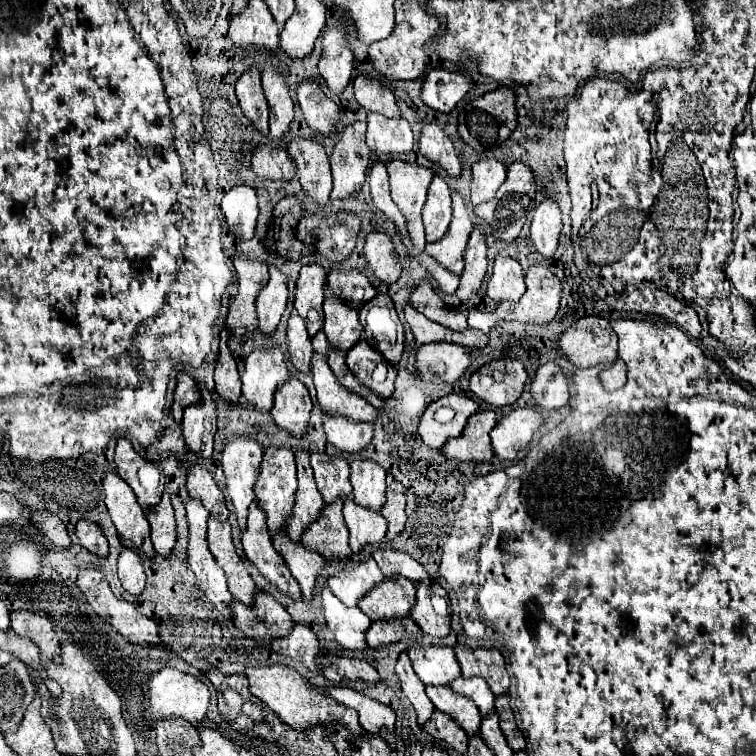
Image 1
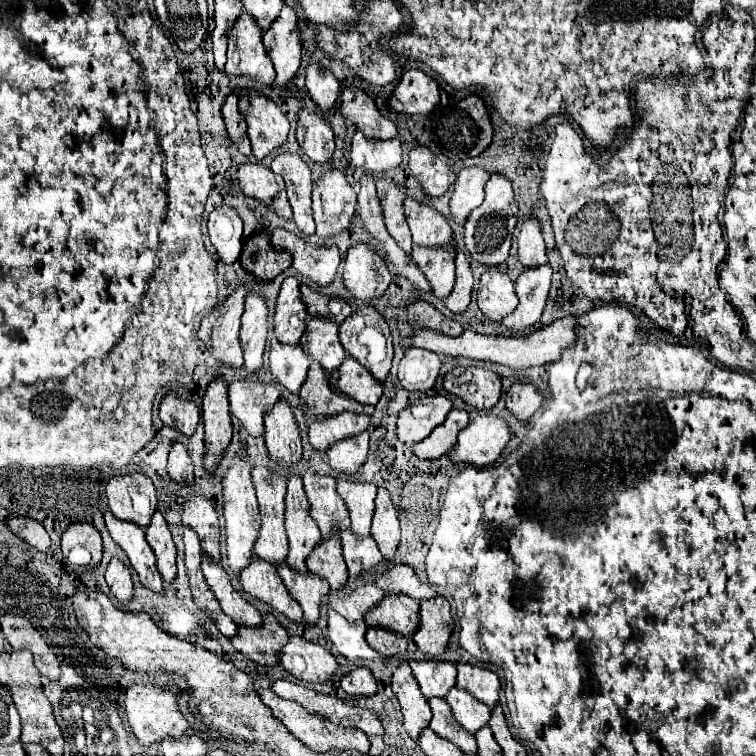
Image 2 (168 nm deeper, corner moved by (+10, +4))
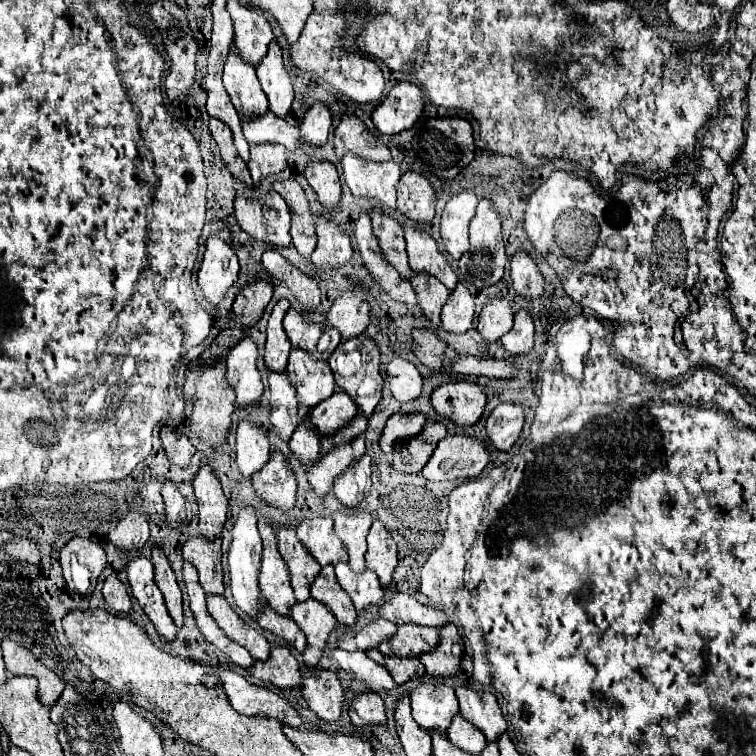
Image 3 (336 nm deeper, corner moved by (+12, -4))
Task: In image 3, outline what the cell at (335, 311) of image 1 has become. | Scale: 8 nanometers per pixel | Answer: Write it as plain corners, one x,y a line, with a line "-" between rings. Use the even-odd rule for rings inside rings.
292,349
290,353
288,379
296,387
298,403
308,409
334,393
334,379
328,363
320,363
300,349

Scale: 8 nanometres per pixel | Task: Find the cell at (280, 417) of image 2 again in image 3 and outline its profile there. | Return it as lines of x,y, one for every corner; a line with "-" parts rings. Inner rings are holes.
272,453
268,467
252,477
252,487
256,495
280,511
288,511
296,501
296,479
290,463
280,453

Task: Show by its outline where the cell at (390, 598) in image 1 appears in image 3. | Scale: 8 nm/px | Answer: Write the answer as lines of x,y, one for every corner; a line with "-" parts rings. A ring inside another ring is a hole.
398,627
398,635
380,643
384,655
394,657
420,657
422,653
432,651
440,641
440,633
432,627

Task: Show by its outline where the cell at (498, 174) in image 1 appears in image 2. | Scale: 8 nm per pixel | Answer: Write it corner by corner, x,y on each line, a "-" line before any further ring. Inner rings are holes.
464,167
458,173
458,183
454,185
454,195
450,199
450,213
456,223
464,225
468,213
484,201
484,185
490,177
488,171
480,167

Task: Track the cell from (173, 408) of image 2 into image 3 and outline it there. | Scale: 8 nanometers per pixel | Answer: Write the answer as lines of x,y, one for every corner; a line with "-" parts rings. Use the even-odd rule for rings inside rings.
162,427
160,431
160,439
162,439
162,447
166,451
166,457
180,469
188,469
190,459
194,455
194,445
190,443
190,439
186,435
176,435
174,431
170,431
168,427

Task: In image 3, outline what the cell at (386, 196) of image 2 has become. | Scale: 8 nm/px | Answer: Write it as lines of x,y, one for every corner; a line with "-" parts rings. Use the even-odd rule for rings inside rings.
374,211
370,217
372,217
372,231
374,231
374,237
378,239
380,251
384,253
388,263
398,271
398,275
408,281
412,277
412,269
408,267
402,227
384,213

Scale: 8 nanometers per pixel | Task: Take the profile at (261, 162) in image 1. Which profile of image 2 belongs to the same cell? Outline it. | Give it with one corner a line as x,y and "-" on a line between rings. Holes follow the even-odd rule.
242,163
238,167
238,183
244,195
264,201
274,207
284,219
292,219
292,209
286,199
286,185
282,175
270,171
260,163

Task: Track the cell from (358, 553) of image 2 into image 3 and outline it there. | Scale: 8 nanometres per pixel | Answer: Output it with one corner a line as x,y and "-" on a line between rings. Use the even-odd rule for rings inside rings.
338,563
336,567
336,579
340,587
348,593
352,599
352,605
356,607
358,615
362,615
368,607
380,605
384,597
384,589
380,587
376,575
372,571
364,571
360,575
352,573
352,569
346,563

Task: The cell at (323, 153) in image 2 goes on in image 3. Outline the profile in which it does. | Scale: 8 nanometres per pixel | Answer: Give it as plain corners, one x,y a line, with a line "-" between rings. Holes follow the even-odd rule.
318,161
318,163
310,163
304,175
308,185
314,189
318,203
326,211
336,211
340,207
340,195
342,195
336,167
332,163

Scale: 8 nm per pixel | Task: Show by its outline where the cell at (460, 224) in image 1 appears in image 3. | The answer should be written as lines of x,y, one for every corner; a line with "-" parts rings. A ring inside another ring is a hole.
412,275
410,283
416,291
422,313
432,321
434,327
440,327
440,311
450,291
438,279
432,279
430,275

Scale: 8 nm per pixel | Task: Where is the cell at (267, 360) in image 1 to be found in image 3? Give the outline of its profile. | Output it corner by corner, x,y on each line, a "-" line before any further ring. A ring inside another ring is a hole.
240,421
236,431
236,463
244,479
250,479
270,459
270,443
264,429
256,429
250,421

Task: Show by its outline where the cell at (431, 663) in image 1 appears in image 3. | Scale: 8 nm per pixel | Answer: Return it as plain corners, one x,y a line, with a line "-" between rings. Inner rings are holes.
418,685
410,703
412,717
424,731
446,733
460,711
454,689
448,685

